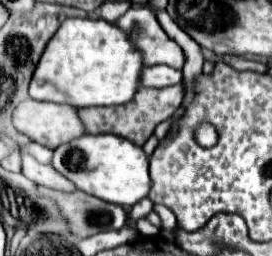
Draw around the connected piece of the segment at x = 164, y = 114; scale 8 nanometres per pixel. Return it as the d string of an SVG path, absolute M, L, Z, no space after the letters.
M175 84L169 88L139 88L135 98L123 106L107 106L107 108L81 108L79 118L85 126L85 134L117 134L131 140L137 146L143 146L147 138L153 134L155 126L163 120L169 120L175 110L183 102L183 86Z

